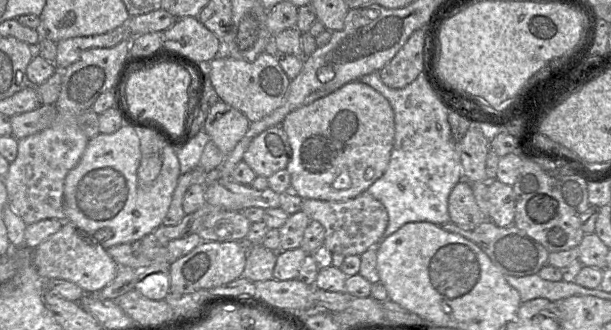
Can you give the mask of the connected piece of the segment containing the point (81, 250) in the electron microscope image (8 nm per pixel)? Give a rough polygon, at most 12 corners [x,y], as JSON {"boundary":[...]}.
{"boundary":[[69,221],[33,249],[43,279],[86,293],[120,269]]}

